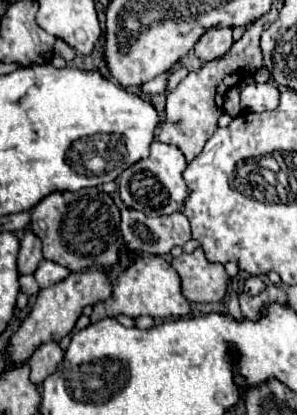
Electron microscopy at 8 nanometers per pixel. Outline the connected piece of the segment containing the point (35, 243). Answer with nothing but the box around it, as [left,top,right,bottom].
[18,231,42,275]

